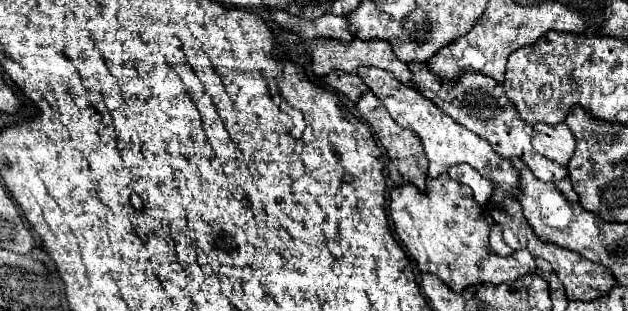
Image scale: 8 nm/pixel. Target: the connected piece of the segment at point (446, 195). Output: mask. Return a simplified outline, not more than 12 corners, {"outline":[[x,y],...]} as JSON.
{"outline":[[447,173],[391,193],[401,245],[453,293],[535,273],[489,249],[491,213]]}

